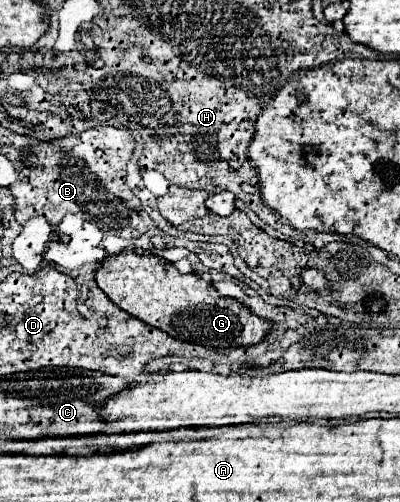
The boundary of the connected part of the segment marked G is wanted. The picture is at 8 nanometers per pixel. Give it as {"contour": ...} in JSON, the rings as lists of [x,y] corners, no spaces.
{"contour":[[[122,251],[106,255],[96,269],[96,285],[106,297],[132,317],[162,329],[174,339],[206,347],[248,347],[260,343],[272,323],[256,317],[240,301],[220,295],[196,273],[182,275],[172,263],[152,253]]]}

